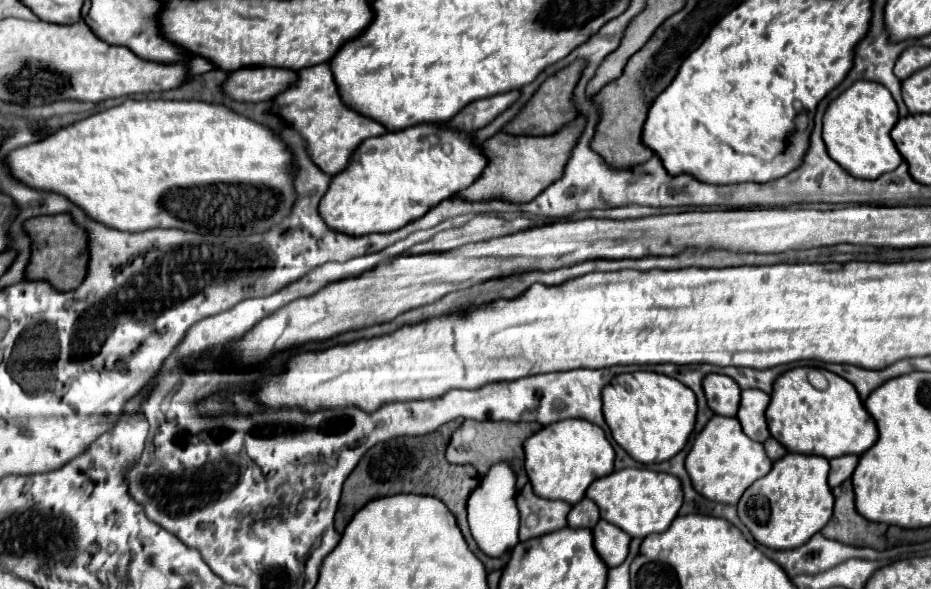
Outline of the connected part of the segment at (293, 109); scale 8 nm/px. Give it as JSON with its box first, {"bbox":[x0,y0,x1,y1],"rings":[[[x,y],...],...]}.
{"bbox":[274,64,386,176],"rings":[[[318,64],[312,68],[304,68],[300,70],[298,78],[300,80],[290,90],[276,96],[274,112],[278,112],[284,120],[288,120],[308,140],[308,152],[312,160],[324,172],[334,176],[348,166],[348,160],[356,146],[360,146],[370,136],[386,134],[386,128],[380,122],[358,114],[356,110],[348,108],[342,102],[330,64]]]}

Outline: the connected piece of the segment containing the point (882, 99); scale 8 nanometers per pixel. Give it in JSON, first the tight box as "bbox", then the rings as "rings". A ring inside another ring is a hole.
{"bbox":[822,80,902,178],"rings":[[[858,80],[828,104],[822,122],[822,138],[828,154],[848,174],[856,178],[878,178],[900,166],[902,156],[890,138],[890,130],[898,122],[898,106],[884,84]]]}

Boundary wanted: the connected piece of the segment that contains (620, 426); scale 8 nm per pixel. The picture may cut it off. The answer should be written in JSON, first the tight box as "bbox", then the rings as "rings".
{"bbox":[602,370,696,462],"rings":[[[638,370],[632,374],[618,374],[602,392],[604,418],[612,438],[638,462],[664,462],[678,454],[696,422],[696,396],[676,378]]]}

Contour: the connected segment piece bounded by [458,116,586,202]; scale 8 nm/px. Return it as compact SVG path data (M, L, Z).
M578 116L552 136L514 136L508 132L492 136L482 144L488 156L486 170L476 180L476 184L466 188L458 196L464 200L490 200L490 198L502 198L508 202L534 200L540 192L544 192L544 188L554 184L564 174L564 166L580 134L584 132L584 126L586 126L586 116Z

